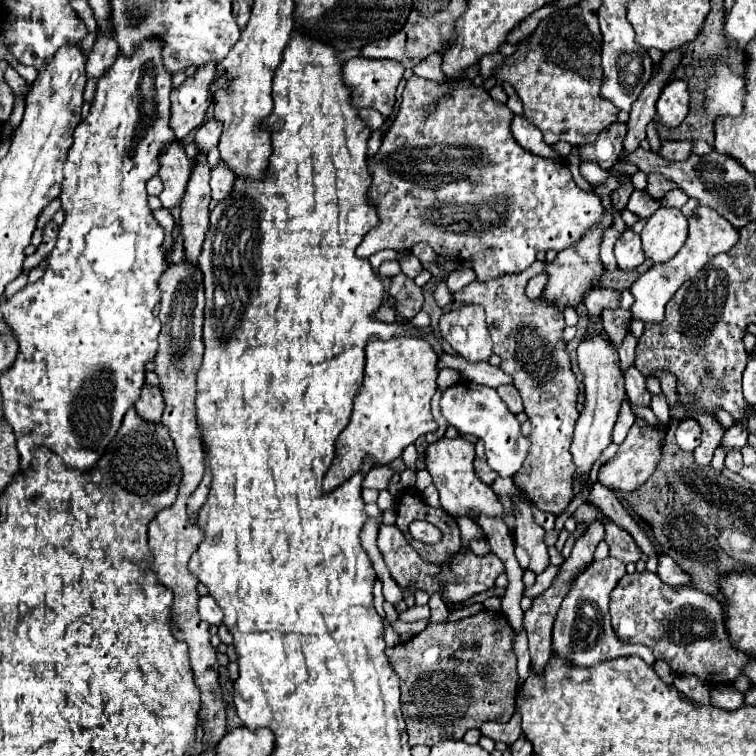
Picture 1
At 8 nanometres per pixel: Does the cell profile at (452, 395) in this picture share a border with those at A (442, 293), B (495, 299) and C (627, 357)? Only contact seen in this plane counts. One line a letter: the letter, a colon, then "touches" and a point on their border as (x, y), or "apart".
A: apart
B: touches (525, 457)
C: apart

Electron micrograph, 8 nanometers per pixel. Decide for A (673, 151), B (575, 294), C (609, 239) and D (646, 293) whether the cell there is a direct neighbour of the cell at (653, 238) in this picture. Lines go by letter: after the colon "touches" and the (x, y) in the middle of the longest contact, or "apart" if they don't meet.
A: apart
B: apart
C: apart
D: touches (680, 248)

